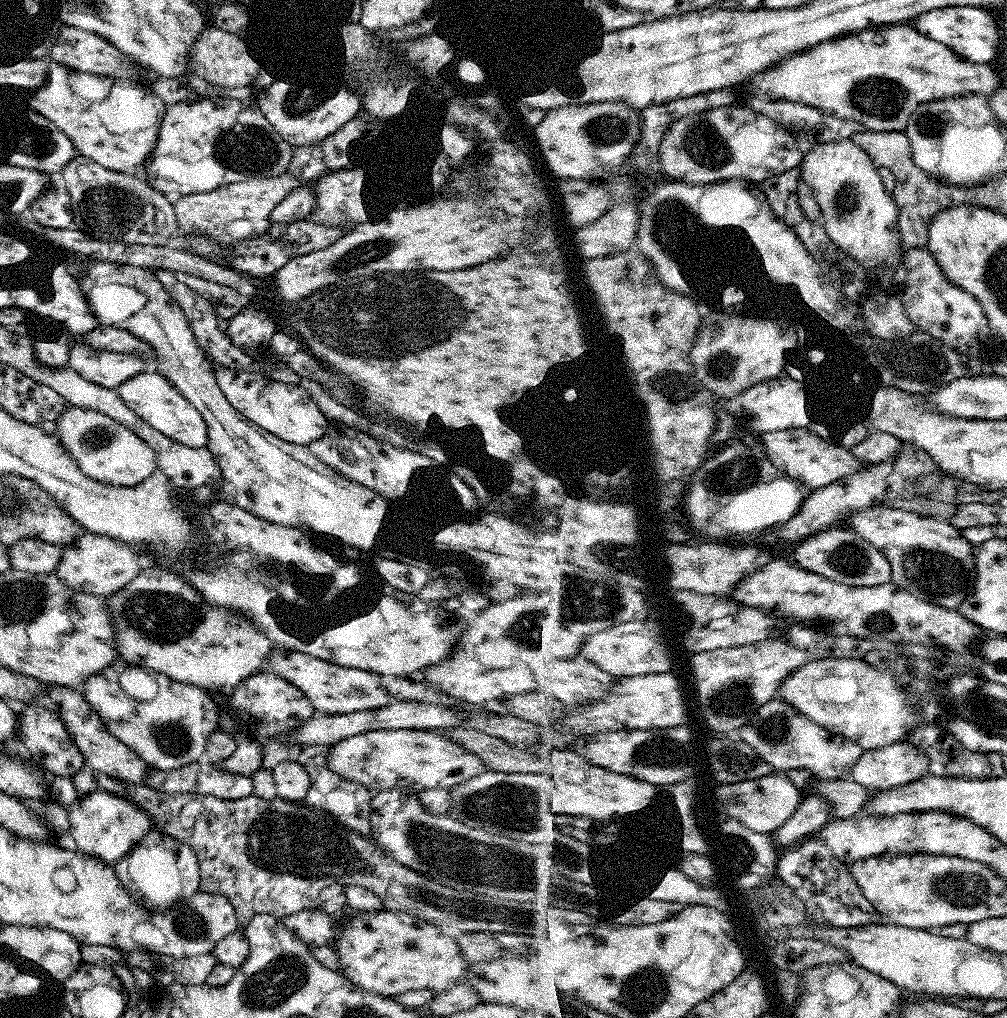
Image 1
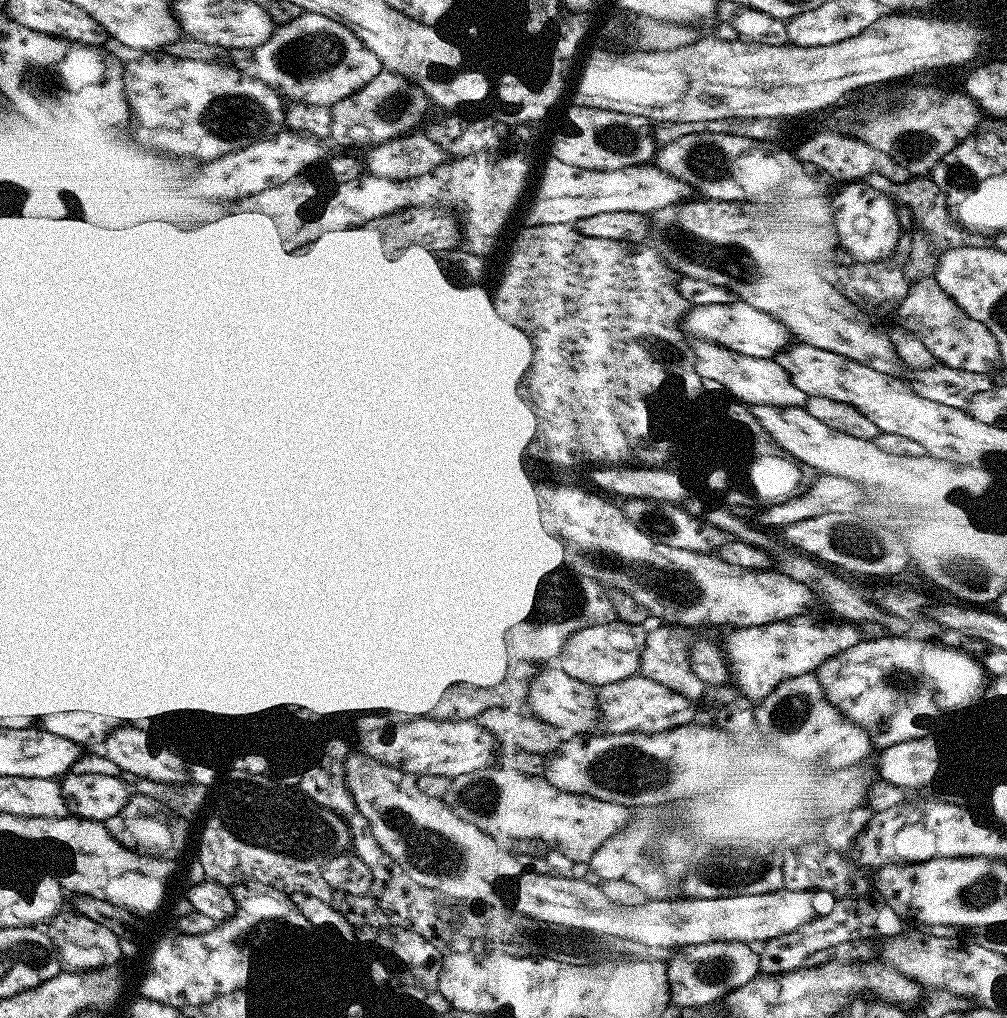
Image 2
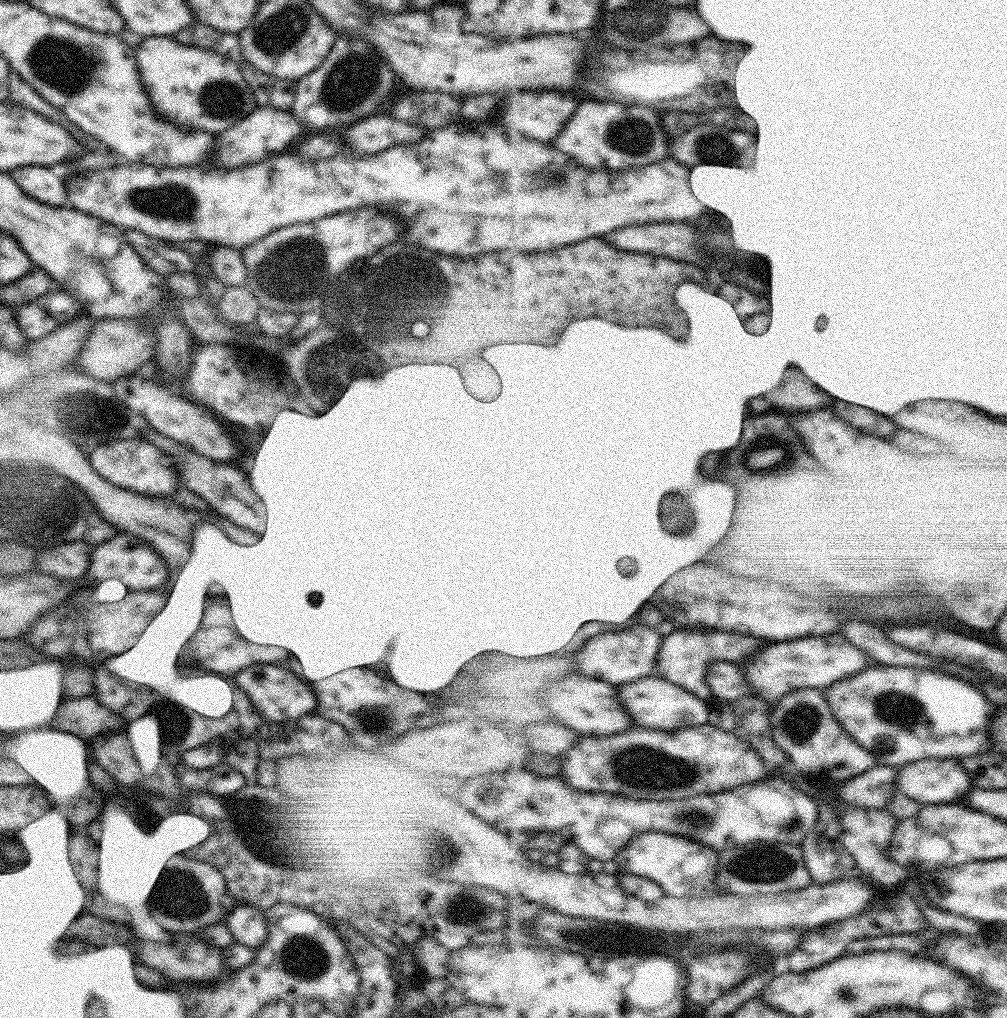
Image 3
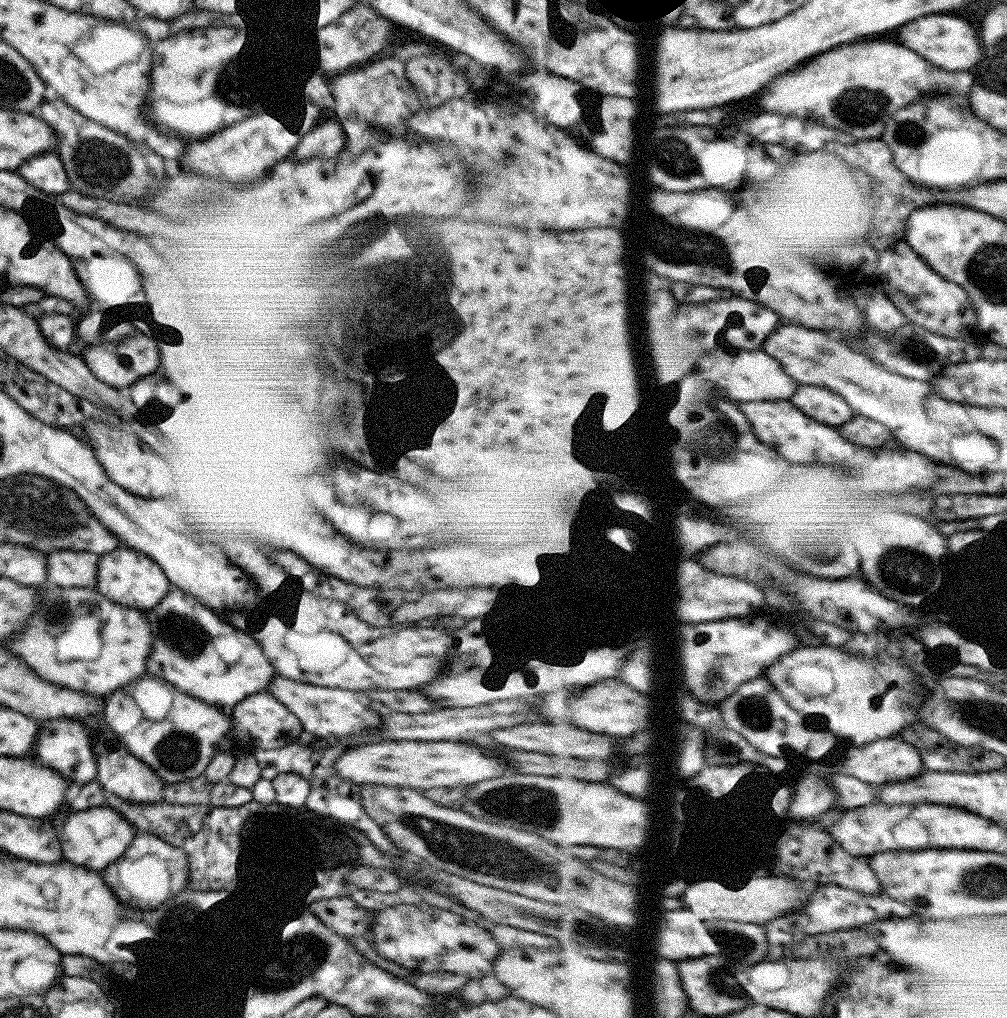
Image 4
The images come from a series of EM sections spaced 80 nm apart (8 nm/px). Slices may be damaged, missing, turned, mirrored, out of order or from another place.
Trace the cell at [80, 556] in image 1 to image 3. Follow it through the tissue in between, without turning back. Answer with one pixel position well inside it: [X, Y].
[125, 563]

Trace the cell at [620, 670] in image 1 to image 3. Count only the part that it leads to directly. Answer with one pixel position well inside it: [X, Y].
[628, 657]

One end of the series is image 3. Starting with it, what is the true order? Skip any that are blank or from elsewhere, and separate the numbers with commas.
3, 2, 4, 1

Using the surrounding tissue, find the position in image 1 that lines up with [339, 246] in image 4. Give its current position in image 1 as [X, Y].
[326, 270]

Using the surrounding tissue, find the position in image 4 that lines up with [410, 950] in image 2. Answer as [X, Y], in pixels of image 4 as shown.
[449, 932]

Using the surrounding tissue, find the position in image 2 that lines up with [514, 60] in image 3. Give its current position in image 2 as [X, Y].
[553, 87]

